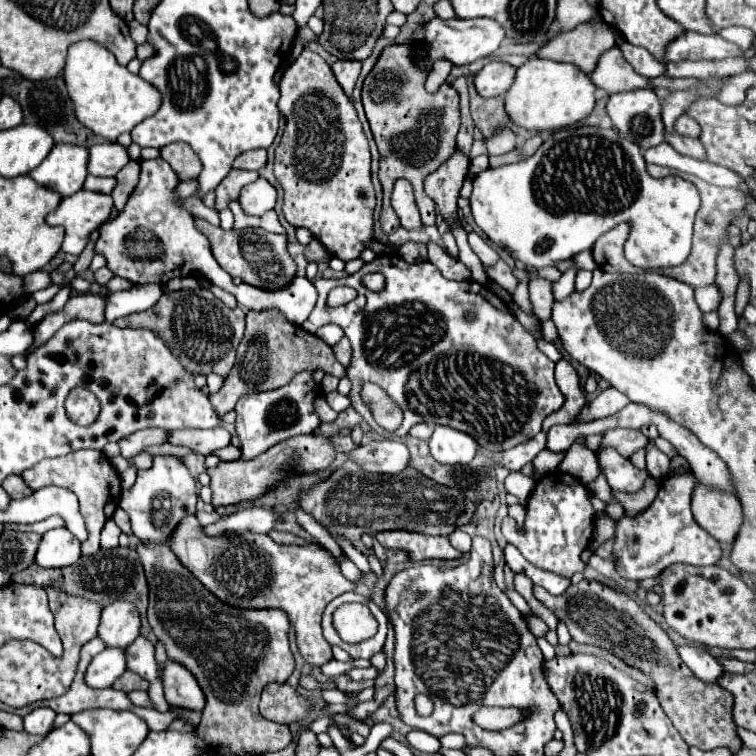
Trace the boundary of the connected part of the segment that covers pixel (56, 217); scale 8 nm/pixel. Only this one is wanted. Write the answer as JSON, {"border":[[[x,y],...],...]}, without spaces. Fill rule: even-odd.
{"border":[[[80,190],[72,196],[62,198],[60,206],[48,214],[50,226],[64,226],[66,238],[62,250],[72,256],[80,256],[88,244],[90,234],[108,222],[112,212],[112,196]]]}

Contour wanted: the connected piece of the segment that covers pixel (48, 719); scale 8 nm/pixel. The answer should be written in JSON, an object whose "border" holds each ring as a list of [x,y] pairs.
{"border":[[[36,708],[24,718],[24,730],[28,734],[42,734],[46,736],[52,728],[56,712],[52,708]]]}

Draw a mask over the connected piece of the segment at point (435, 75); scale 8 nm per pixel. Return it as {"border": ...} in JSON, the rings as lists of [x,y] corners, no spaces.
{"border":[[[436,60],[434,62],[436,66],[434,66],[434,70],[428,74],[428,80],[426,80],[426,90],[430,90],[430,92],[436,92],[438,88],[440,88],[440,84],[448,78],[448,74],[450,74],[450,60]]]}

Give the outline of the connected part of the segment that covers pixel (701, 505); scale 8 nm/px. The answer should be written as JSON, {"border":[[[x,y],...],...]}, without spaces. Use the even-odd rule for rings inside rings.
{"border":[[[704,484],[696,486],[696,494],[692,496],[692,512],[696,522],[718,542],[728,542],[732,544],[736,540],[736,534],[740,532],[740,526],[744,522],[742,506],[736,496],[732,494],[716,494],[714,490],[708,490]]]}

